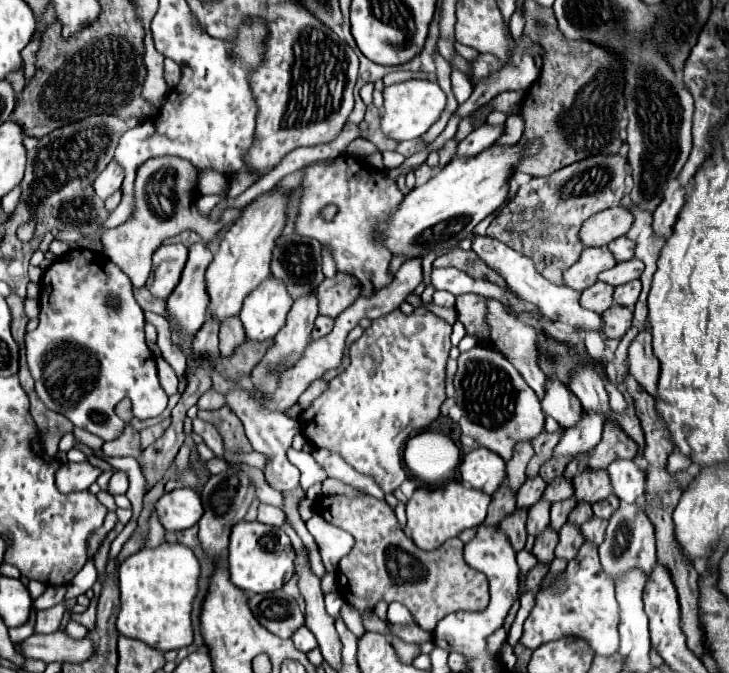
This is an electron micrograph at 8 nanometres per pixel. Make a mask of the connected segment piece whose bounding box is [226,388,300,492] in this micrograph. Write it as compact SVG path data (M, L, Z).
M232 388L230 394L226 396L226 404L236 412L236 416L242 420L244 424L244 430L246 430L246 438L250 440L252 444L252 450L260 452L266 456L266 466L264 466L264 476L266 476L266 482L278 490L278 492L284 492L284 490L292 490L300 484L300 472L296 466L292 466L288 460L286 460L286 450L290 448L292 444L292 438L300 432L300 424L294 420L294 418L288 418L286 414L282 412L268 412L266 408L262 408L260 400L252 398L250 392L244 392L240 388Z

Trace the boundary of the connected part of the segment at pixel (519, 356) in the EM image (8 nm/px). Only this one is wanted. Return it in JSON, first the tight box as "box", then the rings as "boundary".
{"box":[486,298,544,398],"boundary":[[[488,298],[486,300],[486,308],[488,308],[488,314],[486,314],[486,324],[490,328],[490,342],[494,344],[494,348],[498,352],[502,352],[506,356],[506,360],[522,374],[522,378],[526,380],[526,384],[538,394],[538,398],[544,398],[544,372],[540,370],[538,366],[538,334],[532,326],[528,326],[526,322],[518,320],[516,316],[512,316],[502,302],[498,300],[492,300]]]}

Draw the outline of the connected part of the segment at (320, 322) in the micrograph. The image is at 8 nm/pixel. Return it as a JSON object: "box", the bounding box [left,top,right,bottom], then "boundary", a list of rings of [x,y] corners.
{"box":[312,316,334,338],"boundary":[[[318,316],[316,318],[316,326],[314,326],[314,332],[312,332],[312,338],[322,338],[324,334],[328,334],[334,326],[334,320],[330,316]]]}

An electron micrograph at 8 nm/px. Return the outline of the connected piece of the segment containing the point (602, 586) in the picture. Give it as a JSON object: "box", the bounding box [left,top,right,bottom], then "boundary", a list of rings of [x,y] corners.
{"box":[522,540,618,656],"boundary":[[[590,540],[582,544],[578,556],[568,562],[564,582],[566,584],[560,584],[550,592],[546,590],[536,594],[536,606],[524,624],[522,644],[530,650],[536,650],[546,642],[576,636],[586,640],[598,656],[618,652],[618,604],[614,598],[614,584],[598,560],[596,544],[590,544]]]}

